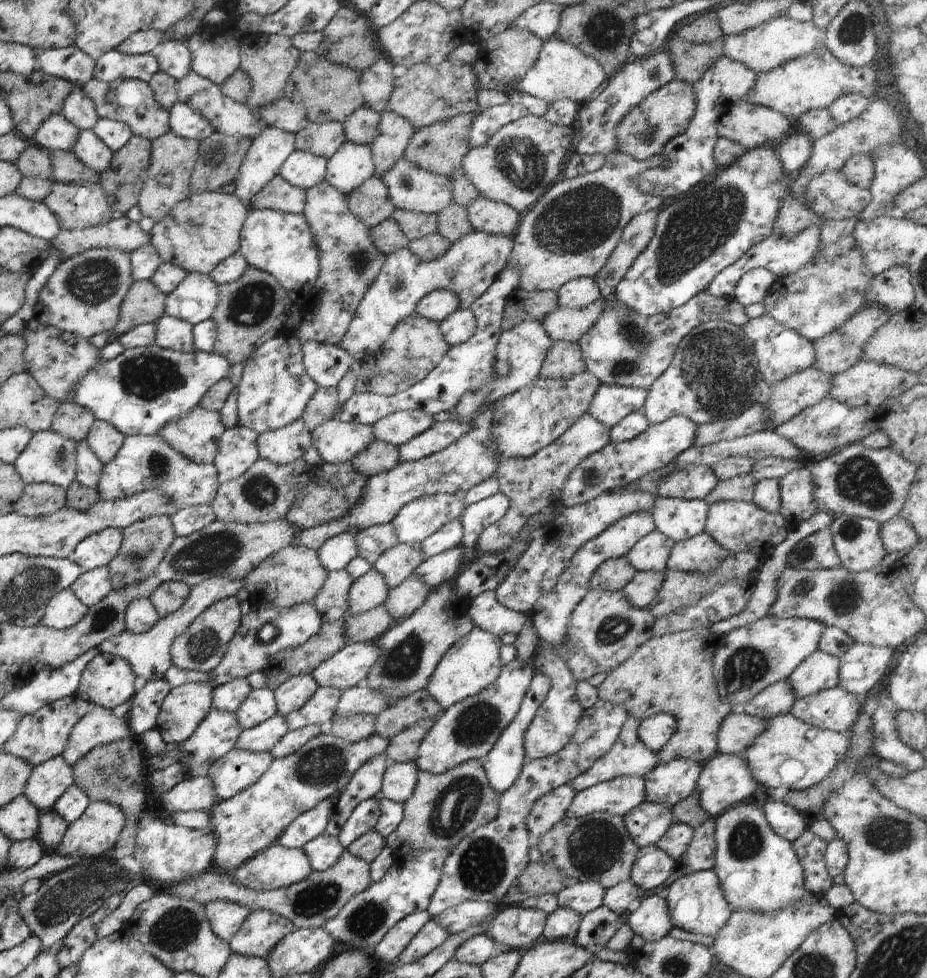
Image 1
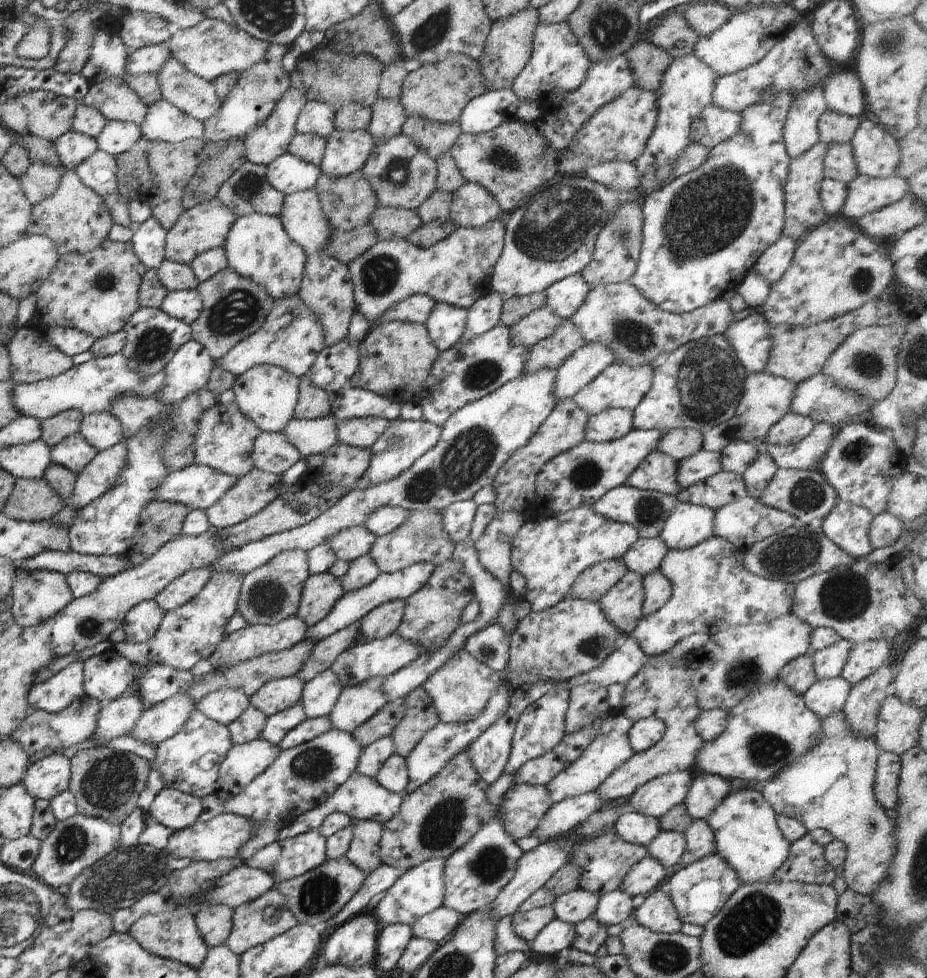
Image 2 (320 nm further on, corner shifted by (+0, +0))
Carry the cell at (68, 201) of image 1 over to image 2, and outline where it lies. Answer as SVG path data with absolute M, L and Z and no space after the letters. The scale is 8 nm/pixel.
M72 169L64 170L54 196L33 205L26 234L52 239L61 257L70 253L86 254L98 248L107 239L113 224L105 202Z

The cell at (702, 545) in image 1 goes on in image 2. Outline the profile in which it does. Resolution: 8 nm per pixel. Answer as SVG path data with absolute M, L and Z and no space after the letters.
M722 537L706 539L698 546L689 549L668 549L662 559L659 569L672 584L672 596L670 600L656 612L646 615L638 621L638 626L628 635L638 643L638 646L649 656L662 656L680 639L702 633L713 635L724 629L736 625L749 625L750 623L762 624L776 620L782 615L791 613L791 606L795 595L795 585L784 581L763 579L753 575L745 569L743 560L744 550Z

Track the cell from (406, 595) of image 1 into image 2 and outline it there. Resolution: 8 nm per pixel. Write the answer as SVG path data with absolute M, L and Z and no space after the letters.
M390 601L373 608L360 620L360 632L367 641L393 635L403 619L406 601Z

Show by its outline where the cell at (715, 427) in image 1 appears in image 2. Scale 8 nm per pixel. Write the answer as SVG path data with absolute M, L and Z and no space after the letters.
M672 429L660 437L656 450L678 462L700 452L702 443L703 433L696 429Z

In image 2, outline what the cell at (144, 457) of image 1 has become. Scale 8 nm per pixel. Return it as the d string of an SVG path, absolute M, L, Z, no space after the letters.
M123 442L98 451L96 456L79 472L73 484L72 496L66 500L66 504L81 509L112 488L120 471L123 471L125 467L126 455Z

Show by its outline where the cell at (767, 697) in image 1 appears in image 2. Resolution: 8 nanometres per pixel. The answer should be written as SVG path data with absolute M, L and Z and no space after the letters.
M812 653L799 656L781 668L778 679L784 681L797 695L803 695L818 680L813 667Z

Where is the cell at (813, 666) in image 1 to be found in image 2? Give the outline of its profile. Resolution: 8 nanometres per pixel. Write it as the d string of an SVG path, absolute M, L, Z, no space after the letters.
M846 639L812 653L813 667L818 679L840 677L854 643Z

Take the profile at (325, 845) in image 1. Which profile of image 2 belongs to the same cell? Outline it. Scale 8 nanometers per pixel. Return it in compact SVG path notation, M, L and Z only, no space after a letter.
M317 830L302 833L283 841L276 840L244 861L273 876L275 884L289 881L327 861L326 839Z

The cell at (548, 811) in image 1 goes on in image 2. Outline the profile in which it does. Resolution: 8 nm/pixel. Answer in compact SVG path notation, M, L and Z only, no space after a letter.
M513 783L498 810L506 832L514 839L521 839L531 836L553 804L545 785Z

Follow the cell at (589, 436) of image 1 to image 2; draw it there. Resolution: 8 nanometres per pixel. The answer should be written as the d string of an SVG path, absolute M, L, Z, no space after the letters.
M571 398L560 399L548 418L538 427L534 435L530 437L528 444L515 450L512 456L500 467L491 487L495 492L495 515L488 524L484 534L475 542L478 551L479 561L484 565L488 572L492 573L507 590L507 600L503 604L502 610L498 615L497 622L510 635L515 630L515 626L522 613L516 610L515 604L517 597L510 591L509 576L513 571L511 565L512 539L524 524L524 512L532 510L540 502L537 498L536 484L537 474L540 469L552 457L558 456L561 452L578 446L584 439L585 428L589 414L580 408Z

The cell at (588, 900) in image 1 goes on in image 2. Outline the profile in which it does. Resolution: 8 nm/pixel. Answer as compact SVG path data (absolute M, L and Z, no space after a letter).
M578 888L555 897L551 907L555 910L556 919L577 925L579 922L593 917L599 897L590 891Z

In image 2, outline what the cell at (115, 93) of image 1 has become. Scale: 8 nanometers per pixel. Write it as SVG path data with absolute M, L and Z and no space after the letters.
M106 78L90 85L89 93L79 102L99 110L108 121L143 123L148 107L121 78Z

